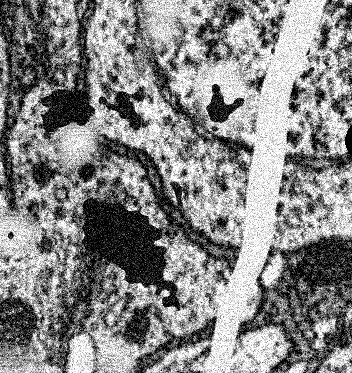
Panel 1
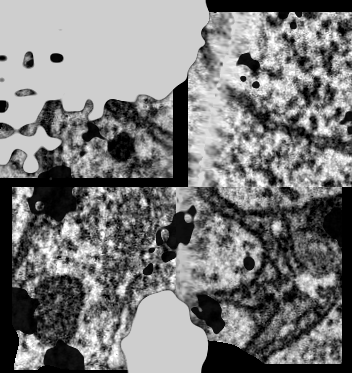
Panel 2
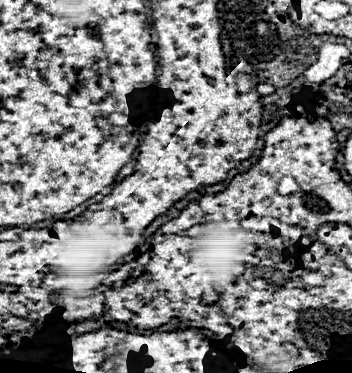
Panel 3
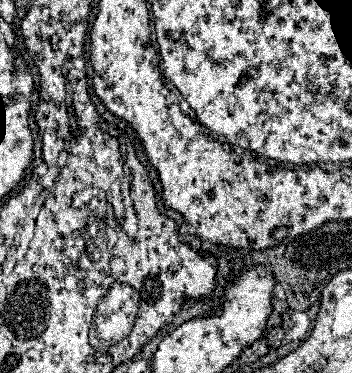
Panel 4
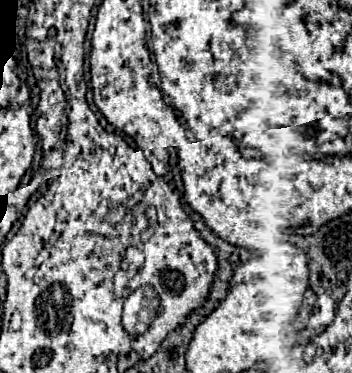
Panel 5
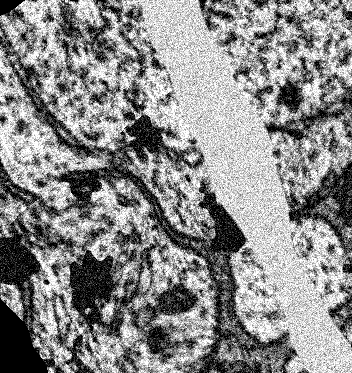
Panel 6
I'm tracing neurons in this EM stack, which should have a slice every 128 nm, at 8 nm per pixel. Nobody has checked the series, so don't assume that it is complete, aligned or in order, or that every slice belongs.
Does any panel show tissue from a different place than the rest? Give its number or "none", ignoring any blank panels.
none

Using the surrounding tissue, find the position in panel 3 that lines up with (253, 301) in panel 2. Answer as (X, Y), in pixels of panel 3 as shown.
(344, 115)

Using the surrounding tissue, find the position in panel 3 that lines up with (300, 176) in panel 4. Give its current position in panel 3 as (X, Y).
(174, 81)

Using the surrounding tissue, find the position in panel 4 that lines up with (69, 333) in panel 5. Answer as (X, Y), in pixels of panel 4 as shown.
(44, 333)

